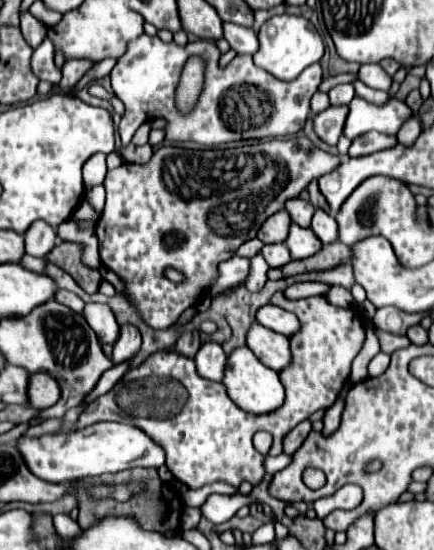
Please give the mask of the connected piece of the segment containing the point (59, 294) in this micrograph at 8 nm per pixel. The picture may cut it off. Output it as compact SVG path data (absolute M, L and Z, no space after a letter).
M58 289L58 291L56 291L56 295L54 295L54 299L56 299L58 303L64 303L66 307L70 307L70 309L72 309L72 311L76 311L76 313L82 313L84 301L82 301L78 295L74 295L72 291Z

